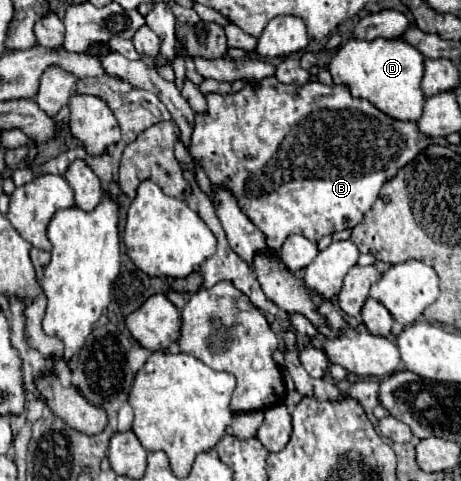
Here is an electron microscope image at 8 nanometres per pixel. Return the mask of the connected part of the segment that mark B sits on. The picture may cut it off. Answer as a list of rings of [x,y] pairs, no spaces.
[[[272,76],[272,78],[262,80],[262,84],[258,84],[258,86],[246,84],[240,92],[234,92],[234,94],[226,94],[226,96],[208,94],[206,100],[208,100],[208,112],[206,114],[196,114],[196,126],[194,126],[194,132],[192,132],[190,154],[204,168],[204,172],[208,174],[208,178],[214,184],[220,184],[224,188],[228,186],[234,192],[238,204],[242,206],[246,216],[254,222],[254,226],[258,230],[262,230],[262,234],[266,236],[266,244],[276,252],[280,250],[280,246],[282,246],[282,242],[286,240],[288,234],[302,234],[302,236],[306,236],[314,242],[318,242],[322,236],[334,234],[338,230],[346,230],[346,228],[352,230],[362,220],[362,216],[370,210],[374,200],[378,198],[378,192],[380,192],[382,184],[386,180],[394,178],[396,172],[402,166],[406,166],[410,160],[414,160],[414,156],[422,148],[428,146],[428,136],[424,136],[416,128],[416,122],[402,122],[402,120],[394,120],[394,118],[386,116],[384,112],[374,108],[368,100],[352,98],[346,86],[326,86],[326,84],[320,84],[320,82],[308,82],[304,86],[294,86],[294,84],[286,86],[286,84],[278,82]]]

